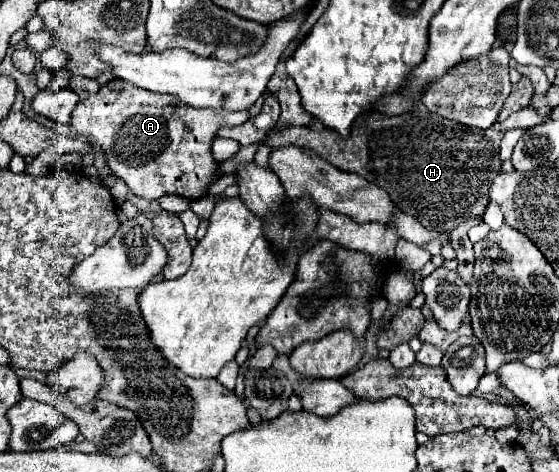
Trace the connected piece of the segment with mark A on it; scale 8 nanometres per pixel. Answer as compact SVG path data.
M112 80L100 88L98 94L80 102L72 114L72 132L86 138L92 146L106 152L110 170L126 182L126 186L146 200L158 200L164 194L176 194L188 200L196 200L208 194L210 186L222 176L220 162L212 156L212 142L218 138L218 130L224 126L238 126L248 120L248 112L230 110L194 110L182 104L174 104L174 96L158 94L134 86L126 80Z

